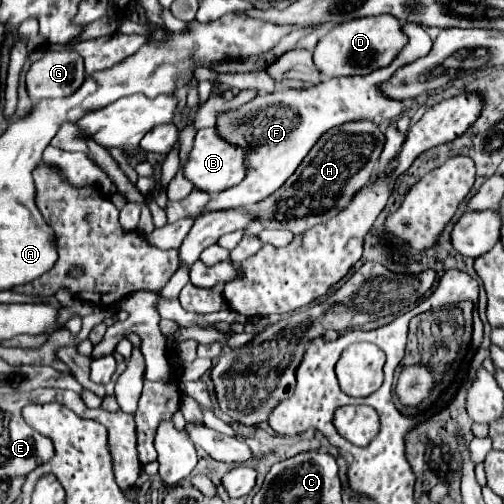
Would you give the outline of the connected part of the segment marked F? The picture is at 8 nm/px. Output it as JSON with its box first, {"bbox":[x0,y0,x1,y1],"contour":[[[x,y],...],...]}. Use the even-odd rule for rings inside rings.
{"bbox":[203,22,433,214],"contour":[[[413,22],[403,24],[403,34],[407,36],[405,48],[385,68],[379,68],[365,76],[331,78],[327,82],[321,82],[303,90],[275,90],[271,94],[253,98],[241,108],[219,114],[215,130],[219,138],[223,138],[225,142],[245,152],[247,170],[245,170],[245,178],[239,184],[213,196],[211,202],[205,206],[203,214],[215,212],[215,210],[251,208],[253,204],[271,196],[297,170],[297,166],[313,148],[313,144],[319,140],[319,136],[327,132],[329,128],[341,126],[343,122],[351,122],[351,120],[363,120],[363,118],[375,120],[379,116],[385,120],[393,120],[401,116],[405,112],[405,104],[385,98],[377,90],[377,84],[387,80],[399,66],[427,54],[433,44],[429,34],[419,24],[413,24]]]}

